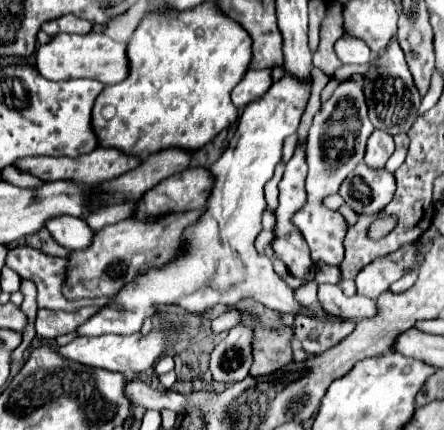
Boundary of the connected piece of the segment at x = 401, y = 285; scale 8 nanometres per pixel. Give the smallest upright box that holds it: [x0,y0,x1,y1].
[390,270,418,294]

